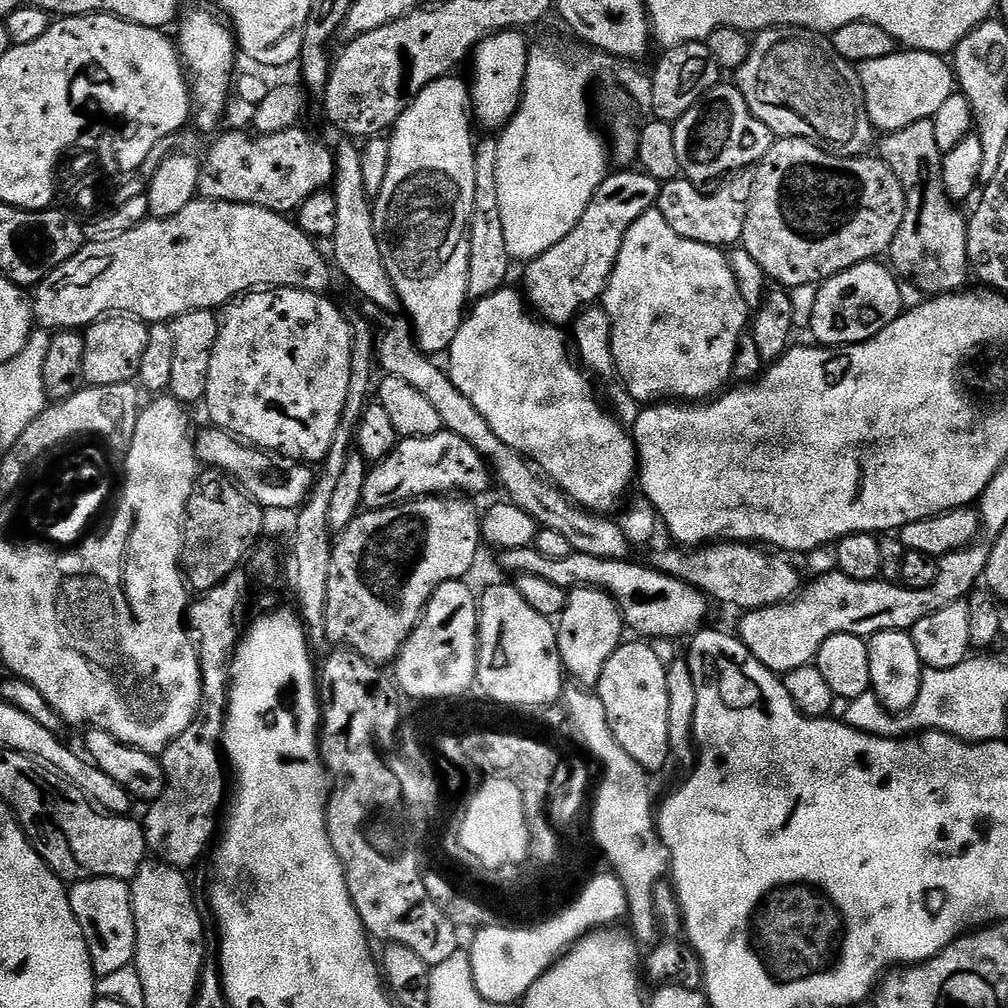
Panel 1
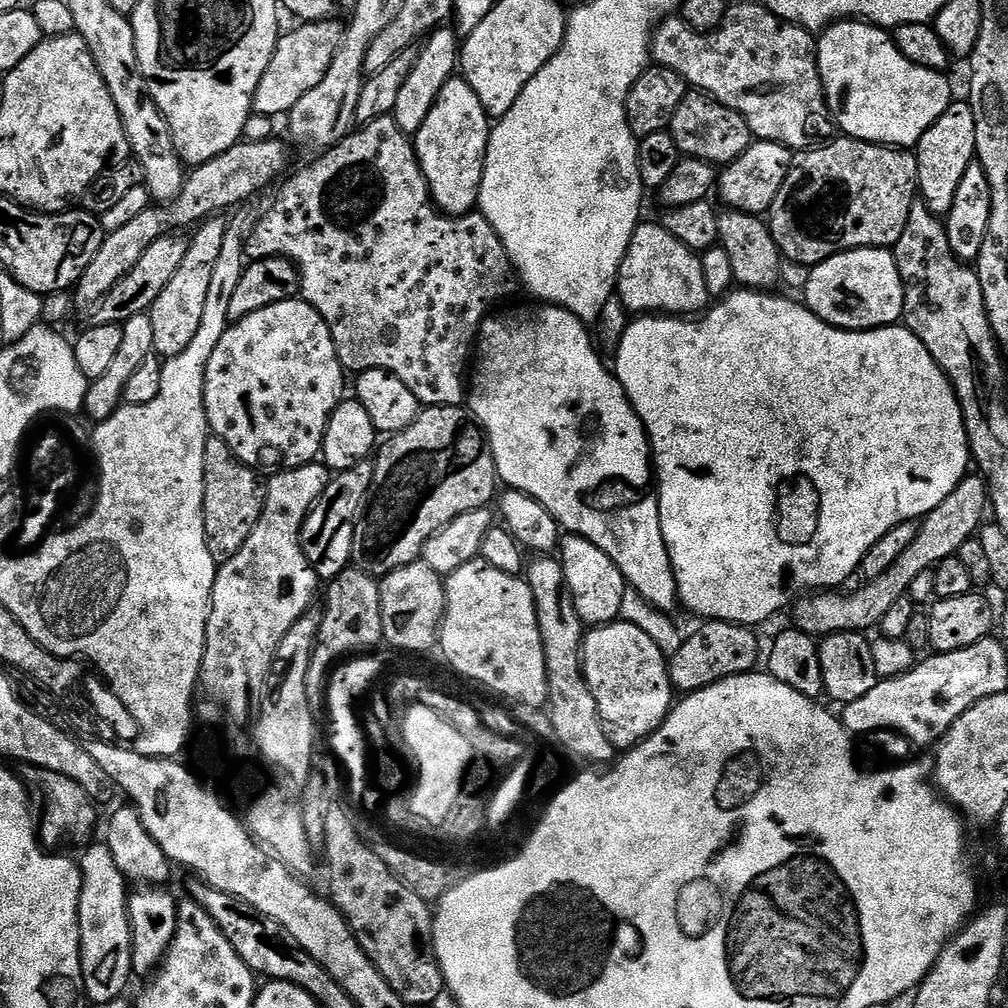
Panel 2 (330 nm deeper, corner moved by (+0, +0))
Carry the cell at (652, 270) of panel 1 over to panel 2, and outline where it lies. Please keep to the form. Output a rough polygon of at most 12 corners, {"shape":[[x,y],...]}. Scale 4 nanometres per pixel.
{"shape":[[660,222],[636,228],[615,295],[632,314],[710,304],[700,256]]}

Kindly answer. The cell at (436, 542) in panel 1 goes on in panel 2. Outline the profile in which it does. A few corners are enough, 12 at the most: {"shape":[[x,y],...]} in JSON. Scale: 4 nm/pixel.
{"shape":[[467,407],[374,456],[352,564],[377,578],[498,492]]}

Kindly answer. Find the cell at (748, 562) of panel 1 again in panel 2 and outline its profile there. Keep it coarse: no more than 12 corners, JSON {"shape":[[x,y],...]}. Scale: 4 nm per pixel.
{"shape":[[969,474],[878,578],[848,597],[797,599],[795,627],[813,638],[867,633],[910,582],[955,556],[989,511]]}

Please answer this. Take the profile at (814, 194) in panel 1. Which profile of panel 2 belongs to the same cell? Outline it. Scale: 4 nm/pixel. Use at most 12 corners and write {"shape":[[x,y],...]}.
{"shape":[[908,150],[801,151],[766,213],[809,266],[891,249],[918,200]]}

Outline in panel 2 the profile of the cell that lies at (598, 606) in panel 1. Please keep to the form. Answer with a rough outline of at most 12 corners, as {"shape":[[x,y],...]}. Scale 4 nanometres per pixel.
{"shape":[[561,535],[564,587],[585,626],[617,623],[626,591],[594,542]]}

